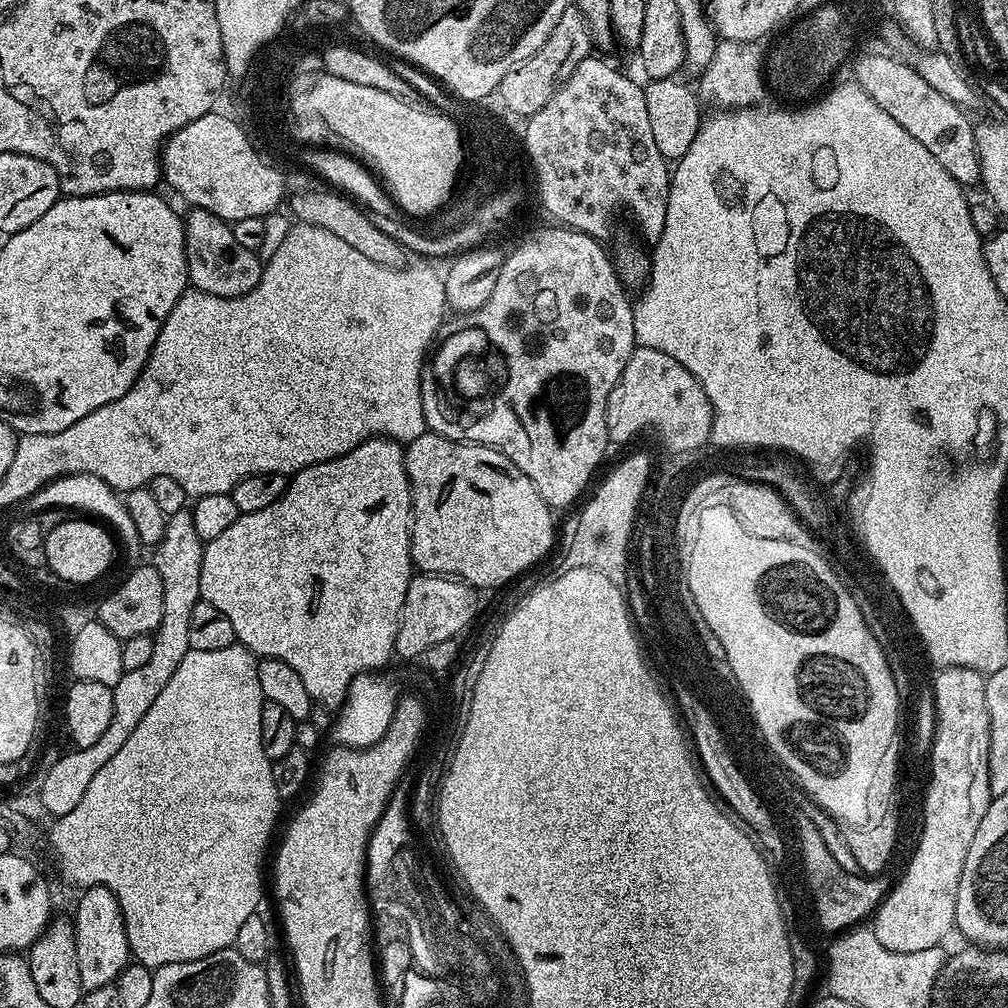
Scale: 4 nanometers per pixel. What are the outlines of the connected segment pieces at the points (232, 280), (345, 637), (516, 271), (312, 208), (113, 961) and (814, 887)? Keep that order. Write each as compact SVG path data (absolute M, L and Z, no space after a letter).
M193 207L190 212L184 220L184 241L191 287L195 291L215 296L245 296L254 290L260 281L261 257L254 252L234 250L229 221L219 220L205 208Z
M373 438L338 458L306 466L289 479L288 489L284 491L282 498L278 498L278 502L270 502L266 510L237 515L234 526L228 527L223 534L218 534L218 538L207 541L202 558L200 595L203 600L210 602L210 606L222 610L222 614L230 618L230 626L234 626L237 641L249 649L253 656L284 660L286 666L294 666L294 670L298 670L298 678L302 678L303 684L306 685L306 694L310 694L313 702L329 710L339 710L347 698L352 679L364 673L375 673L384 668L382 666L388 659L393 659L400 611L406 602L406 590L413 575L412 487L404 465L404 448L395 440Z
M563 226L551 227L538 229L529 240L522 241L512 253L509 251L505 255L504 265L500 267L498 274L498 282L494 282L494 294L490 294L486 306L482 306L480 311L475 313L476 324L450 333L444 341L443 339L439 341L440 349L438 344L435 351L431 353L430 375L421 376L420 393L424 423L431 431L451 440L463 440L470 444L489 444L490 447L505 452L510 462L514 462L514 466L518 466L518 470L522 470L522 474L526 474L530 482L534 482L544 501L553 509L559 510L567 504L574 503L580 495L581 497L585 495L584 487L588 483L589 485L593 483L592 475L595 474L596 467L603 462L604 451L610 448L606 426L606 406L610 398L610 390L614 390L618 378L622 378L626 362L632 357L638 345L634 334L632 313L634 304L631 299L628 301L629 293L620 283L613 257L604 253L605 245L584 232L575 232L574 229Z
M328 191L330 192L304 192L301 196L294 197L292 212L297 216L295 219L301 224L313 224L322 230L330 230L330 234L342 238L342 242L350 242L350 246L354 246L358 254L370 258L370 262L378 262L378 266L403 268L409 263L410 256L403 245L380 230L367 211L357 207L347 195Z
M101 884L83 889L73 917L78 972L86 992L109 987L130 962L131 952L126 938L125 918L117 896Z
M811 826L804 831L804 861L806 861L806 880L808 883L808 895L810 897L811 907L816 907L816 916L820 919L820 924L826 931L831 934L840 934L845 930L851 929L853 926L859 925L861 922L873 915L876 909L880 907L880 901L888 895L890 887L889 881L884 881L883 875L865 875L861 873L850 873L842 870L837 859L828 851L826 844L822 840L822 835L816 828Z

